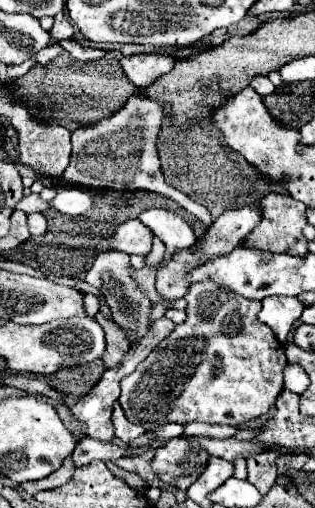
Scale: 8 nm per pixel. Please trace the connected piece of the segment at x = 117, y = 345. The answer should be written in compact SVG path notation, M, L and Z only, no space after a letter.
M103 313L97 315L97 323L103 327L105 331L105 339L107 339L107 349L103 355L103 363L107 369L113 369L121 363L123 355L129 351L129 341L125 337L125 331L119 329L117 323L113 323L111 319L107 319Z

